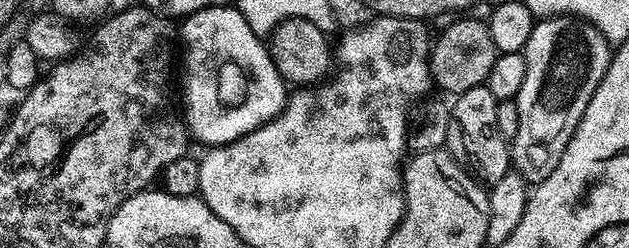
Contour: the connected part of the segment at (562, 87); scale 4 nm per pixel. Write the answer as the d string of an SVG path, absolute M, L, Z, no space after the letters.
M558 16L542 18L534 25L523 53L527 76L515 99L519 108L519 132L511 143L511 162L526 182L536 184L551 176L559 160L563 160L563 152L567 152L567 144L573 138L579 120L583 120L583 112L587 112L587 104L591 104L595 88L599 88L607 72L609 62L613 58L613 50L611 44L599 32L599 28L595 28L590 22L576 16Z

